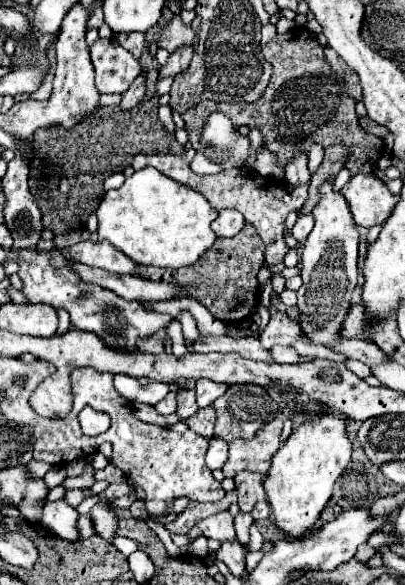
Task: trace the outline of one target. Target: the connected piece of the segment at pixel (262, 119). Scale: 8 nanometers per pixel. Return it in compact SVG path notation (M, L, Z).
M292 28L292 32L276 34L264 48L264 58L272 66L272 78L264 96L254 104L220 104L204 100L182 114L186 130L192 142L192 148L200 146L200 136L206 126L206 120L212 112L222 112L232 120L234 128L248 126L250 130L260 130L264 136L264 148L272 150L278 158L278 164L286 164L300 152L310 152L314 144L328 148L330 144L348 146L346 168L356 172L374 172L376 162L382 156L384 142L382 138L368 134L360 128L358 116L354 110L354 100L346 96L342 78L328 68L324 62L322 46L316 40L316 34L306 28Z

